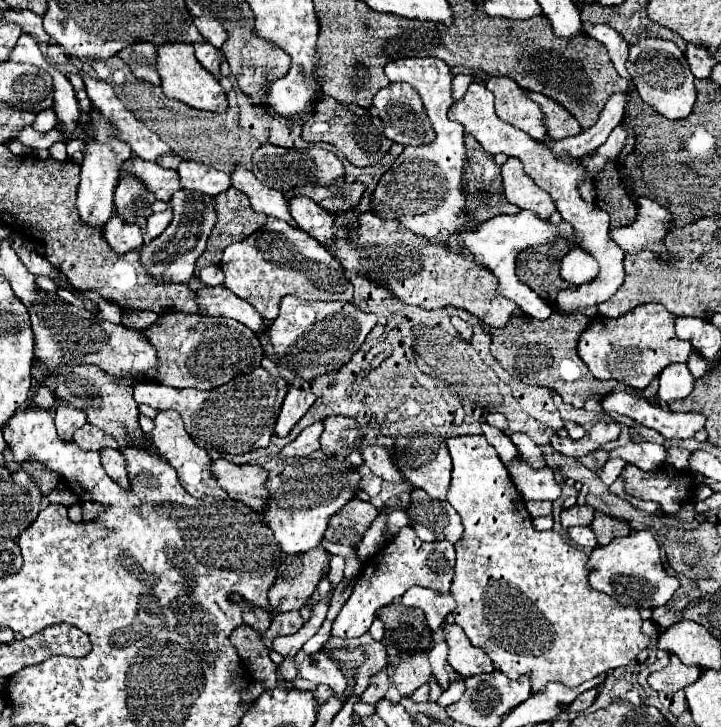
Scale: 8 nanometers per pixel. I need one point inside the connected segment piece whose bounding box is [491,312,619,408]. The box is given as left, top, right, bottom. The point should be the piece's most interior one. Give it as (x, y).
(539, 352)

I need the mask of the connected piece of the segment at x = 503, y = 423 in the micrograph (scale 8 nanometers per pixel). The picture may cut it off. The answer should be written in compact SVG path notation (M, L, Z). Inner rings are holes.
M487 412L487 414L485 414L485 422L487 422L489 426L495 426L495 428L503 430L503 432L507 432L507 430L509 430L507 418L505 418L503 414L491 414L491 412Z

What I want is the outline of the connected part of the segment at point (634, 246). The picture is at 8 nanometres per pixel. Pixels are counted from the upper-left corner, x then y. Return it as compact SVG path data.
M649 198L637 200L637 210L639 210L637 220L631 226L615 228L611 230L609 236L617 244L621 244L625 254L639 252L641 248L651 248L655 256L665 256L667 250L661 244L661 238L671 228L669 212Z

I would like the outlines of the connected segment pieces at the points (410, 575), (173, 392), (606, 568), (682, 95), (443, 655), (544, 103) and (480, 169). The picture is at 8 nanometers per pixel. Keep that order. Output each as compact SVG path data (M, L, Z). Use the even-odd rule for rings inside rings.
M403 526L365 566L353 592L333 622L333 636L355 638L369 631L377 608L399 600L411 586L425 586L435 592L449 592L453 580L455 550L451 542L421 542L411 526ZM371 564L371 566L369 566Z
M259 366L253 372L243 374L235 380L215 388L215 390L195 390L195 388L179 390L179 388L147 382L147 384L137 384L133 396L135 396L137 404L147 404L155 410L177 410L185 422L185 430L197 442L197 446L211 448L217 452L227 452L227 454L245 454L253 448L269 446L269 438L273 436L273 426L275 426L275 420L279 416L279 408L281 408L281 402L285 398L285 392L287 392L287 382L283 378L271 376L265 368Z
M641 530L625 538L613 538L609 546L597 546L587 562L589 586L617 600L621 606L657 608L663 606L679 586L679 580L669 576L661 562L661 550L651 532Z
M645 38L639 44L631 46L627 72L631 74L631 82L639 92L641 100L651 108L655 108L661 116L665 116L667 120L689 118L695 102L695 86L693 86L695 78L689 70L685 54L675 46L675 42Z
M439 642L429 650L429 662L431 662L431 668L433 668L433 678L437 680L437 684L443 690L447 690L449 684L451 684L451 680L445 672L445 660L447 660L447 644Z
M527 92L531 100L539 102L545 114L545 126L547 126L547 134L553 140L563 140L569 136L577 136L581 132L581 126L577 124L577 118L563 108L561 104L553 102L553 98L545 96L545 94L537 94L537 92Z
M465 138L469 170L465 170L467 208L477 222L489 220L497 214L517 214L519 206L505 200L501 188L501 172L493 156L489 156L473 138Z

